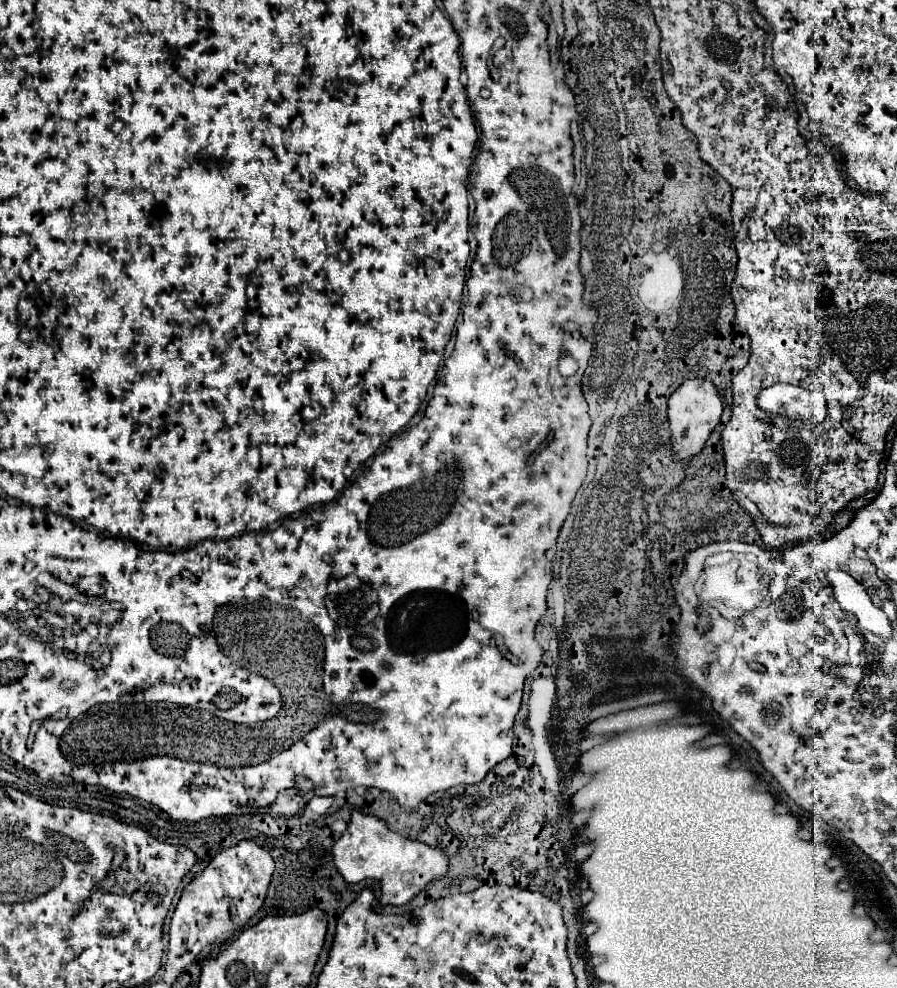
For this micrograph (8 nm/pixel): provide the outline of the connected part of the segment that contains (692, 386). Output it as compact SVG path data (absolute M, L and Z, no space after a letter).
M689 379L685 381L671 397L667 407L667 423L671 431L671 451L679 461L691 459L701 453L705 447L711 431L717 427L719 417L723 413L723 403L717 395L717 389L713 383L705 379Z

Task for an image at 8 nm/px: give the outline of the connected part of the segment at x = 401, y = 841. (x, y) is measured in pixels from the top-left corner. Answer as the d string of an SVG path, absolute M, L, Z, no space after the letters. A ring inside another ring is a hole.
M353 811L351 821L347 823L345 833L333 843L333 865L341 873L341 877L347 883L359 883L363 879L377 879L381 883L381 905L405 905L409 903L415 895L419 895L423 889L427 889L433 881L441 879L447 873L447 855L441 853L439 849L433 849L425 843L411 841L395 831L389 831L387 825L373 815L365 815L361 811Z

